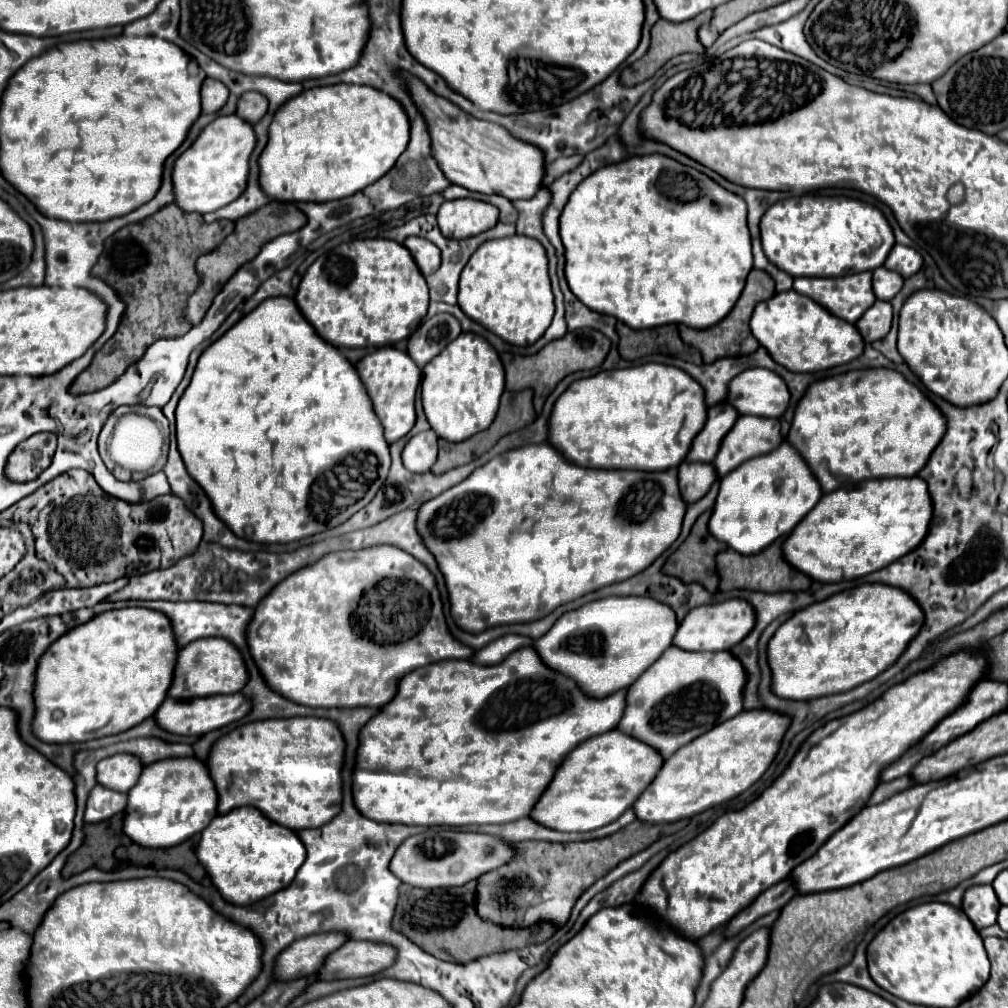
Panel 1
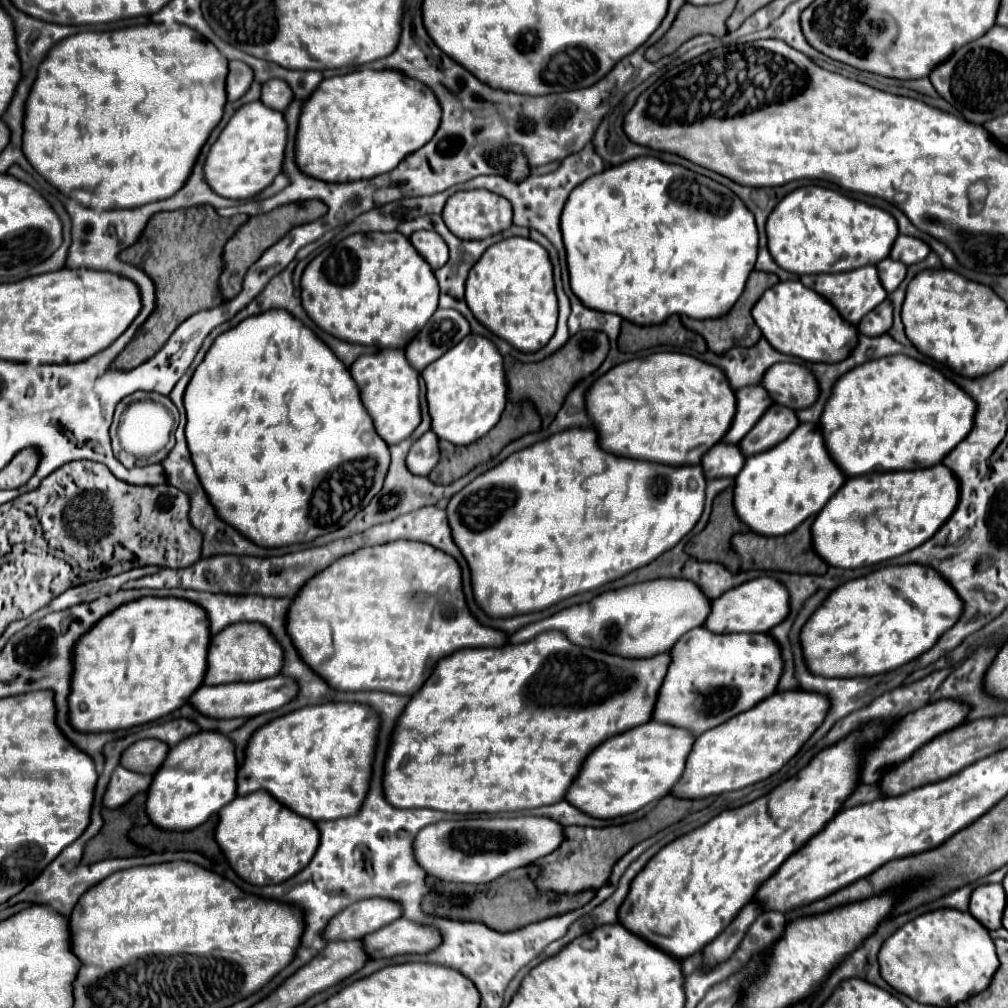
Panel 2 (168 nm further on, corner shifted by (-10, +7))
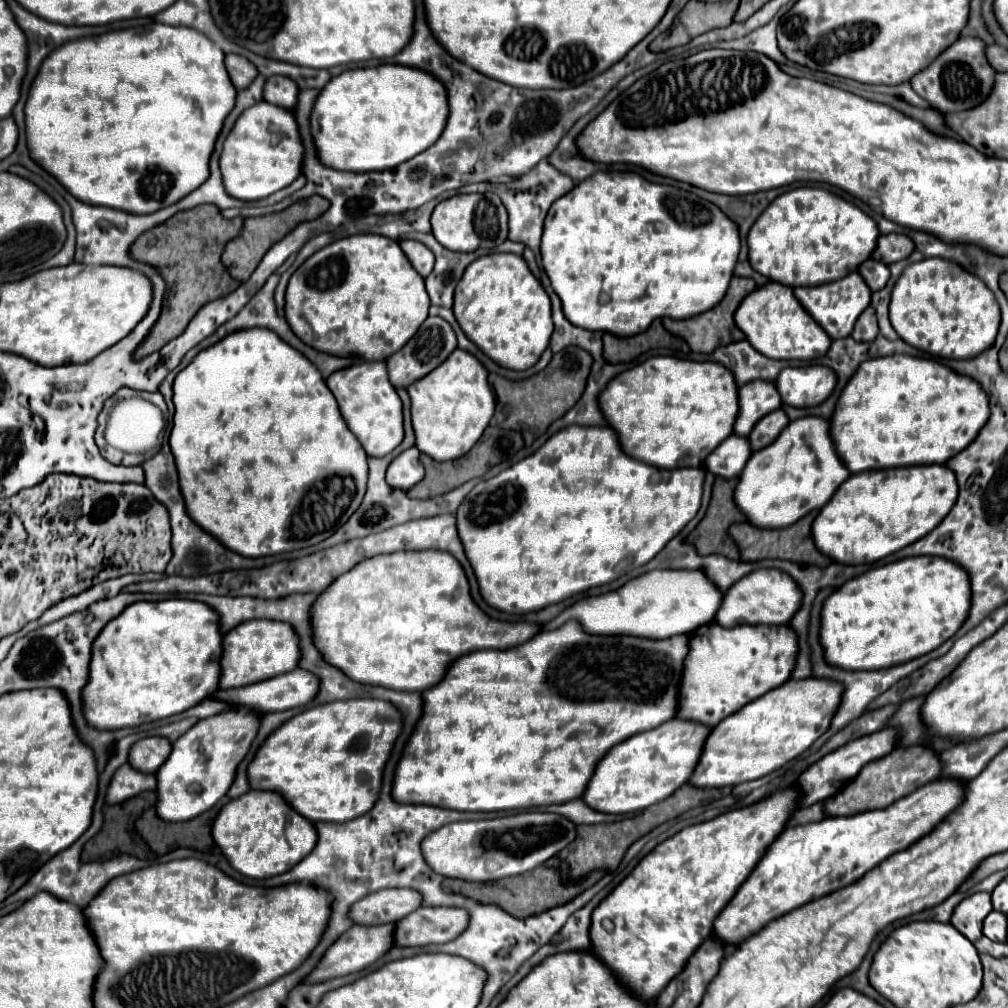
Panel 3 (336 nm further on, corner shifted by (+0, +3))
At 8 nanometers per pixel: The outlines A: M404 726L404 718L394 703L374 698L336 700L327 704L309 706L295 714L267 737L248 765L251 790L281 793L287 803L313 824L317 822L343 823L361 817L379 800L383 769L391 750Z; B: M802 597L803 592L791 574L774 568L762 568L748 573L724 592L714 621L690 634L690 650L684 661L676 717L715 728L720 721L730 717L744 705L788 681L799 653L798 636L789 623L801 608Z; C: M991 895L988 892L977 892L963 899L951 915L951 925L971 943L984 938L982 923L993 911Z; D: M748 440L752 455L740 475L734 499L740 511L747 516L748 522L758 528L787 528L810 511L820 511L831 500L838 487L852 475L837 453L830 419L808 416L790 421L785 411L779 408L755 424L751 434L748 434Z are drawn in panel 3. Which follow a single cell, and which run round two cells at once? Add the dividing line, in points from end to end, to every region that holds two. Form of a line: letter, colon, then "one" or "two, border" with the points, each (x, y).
A: one
B: two, border (714, 621), (727, 627), (736, 624), (788, 624)
C: one
D: two, border (790, 421), (772, 442), (752, 452)

